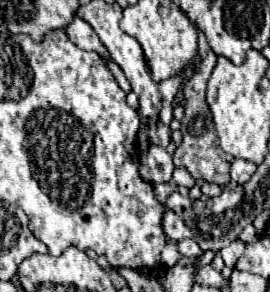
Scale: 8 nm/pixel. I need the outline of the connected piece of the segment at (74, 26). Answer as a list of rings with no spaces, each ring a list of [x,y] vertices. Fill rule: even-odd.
[[[73,17],[73,21],[67,25],[67,35],[69,35],[69,39],[77,45],[77,47],[81,47],[81,49],[87,49],[87,51],[97,51],[100,56],[111,60],[110,54],[107,49],[103,47],[103,43],[99,41],[99,37],[97,37],[97,33],[93,31],[93,27],[87,23],[87,21],[83,21],[81,17]]]

